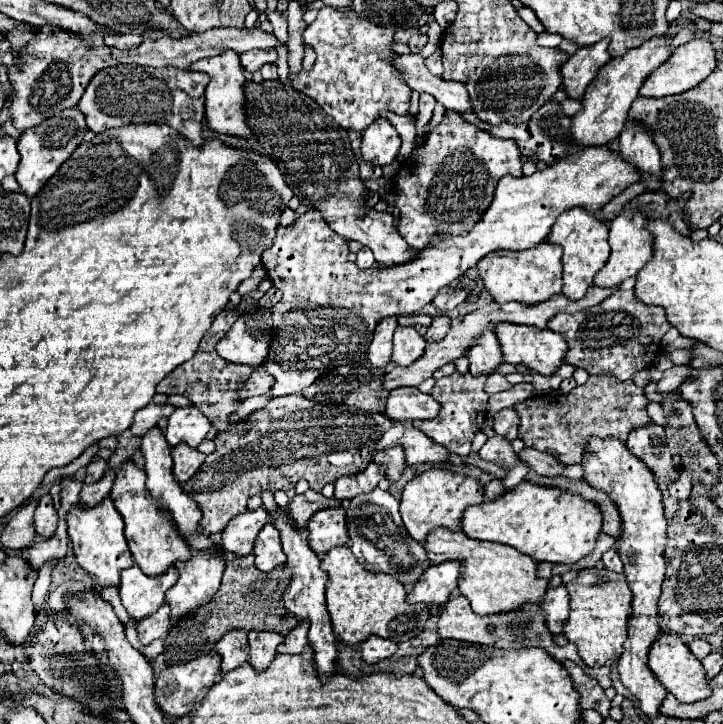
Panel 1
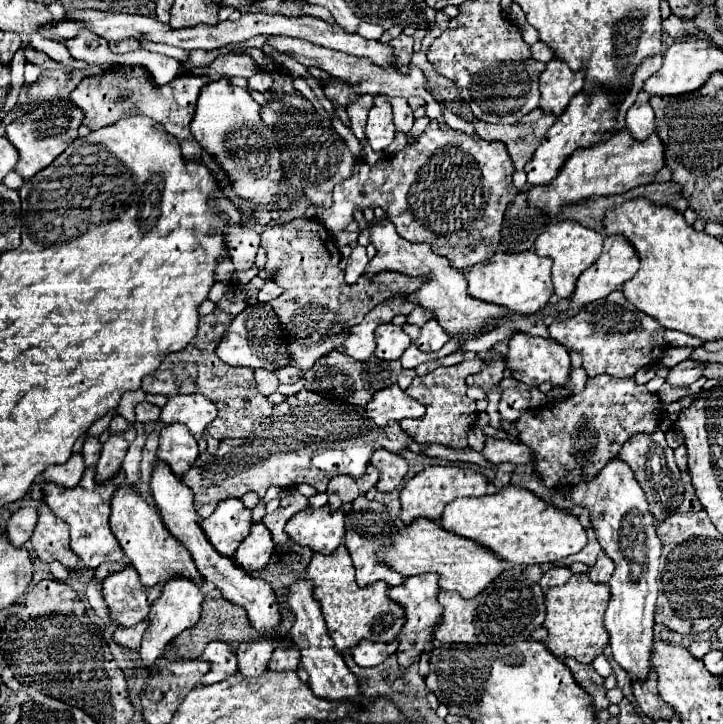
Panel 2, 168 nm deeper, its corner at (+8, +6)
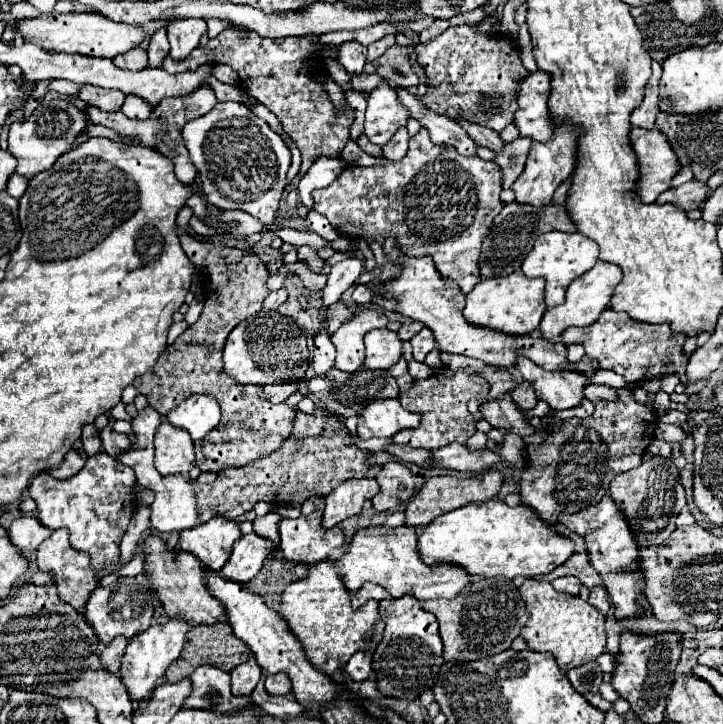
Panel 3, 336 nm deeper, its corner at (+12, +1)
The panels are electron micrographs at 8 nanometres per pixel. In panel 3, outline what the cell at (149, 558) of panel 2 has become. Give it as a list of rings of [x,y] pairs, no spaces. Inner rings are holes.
[[[148,536],[144,540],[144,558],[146,558],[146,568],[144,574],[150,578],[150,582],[156,588],[158,600],[162,602],[164,610],[172,618],[182,618],[190,626],[194,624],[216,624],[220,618],[226,614],[224,606],[208,594],[206,588],[206,566],[192,554],[188,552],[168,552],[166,542],[158,536]]]

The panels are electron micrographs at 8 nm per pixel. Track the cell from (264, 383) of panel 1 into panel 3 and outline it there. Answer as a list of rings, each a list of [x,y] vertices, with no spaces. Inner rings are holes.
[[[272,384],[272,386],[264,386],[264,396],[274,402],[280,404],[284,402],[288,396],[292,396],[294,392],[298,392],[298,384]]]

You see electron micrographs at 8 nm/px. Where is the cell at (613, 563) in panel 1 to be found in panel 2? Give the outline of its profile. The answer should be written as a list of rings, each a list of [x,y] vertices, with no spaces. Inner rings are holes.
[[[600,555],[600,557],[596,559],[596,563],[594,563],[594,567],[590,569],[590,579],[592,579],[592,581],[606,583],[606,581],[610,579],[612,571],[614,571],[612,561],[610,561],[606,555]]]

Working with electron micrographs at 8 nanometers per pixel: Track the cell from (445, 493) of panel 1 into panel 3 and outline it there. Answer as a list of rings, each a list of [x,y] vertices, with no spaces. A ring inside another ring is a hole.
[[[486,470],[484,474],[478,476],[470,476],[470,478],[456,478],[456,476],[438,476],[438,478],[430,478],[424,488],[408,502],[406,508],[406,524],[412,528],[422,528],[428,526],[434,518],[438,518],[444,512],[462,508],[464,504],[470,502],[486,502],[492,500],[498,492],[500,486],[504,484],[504,474],[500,470]]]

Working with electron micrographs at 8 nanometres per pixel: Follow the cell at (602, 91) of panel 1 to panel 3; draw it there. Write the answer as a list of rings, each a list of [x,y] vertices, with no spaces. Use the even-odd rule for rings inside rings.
[[[562,124],[560,128],[556,128],[552,138],[544,144],[532,142],[530,154],[528,154],[528,160],[526,160],[526,168],[518,176],[518,180],[512,184],[516,202],[532,204],[532,206],[546,206],[552,200],[554,190],[574,172],[576,142],[578,142],[578,130],[572,124]]]

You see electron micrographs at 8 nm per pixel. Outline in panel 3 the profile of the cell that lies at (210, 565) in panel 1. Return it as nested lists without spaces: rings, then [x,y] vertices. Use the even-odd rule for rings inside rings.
[[[168,618],[168,624],[162,626],[150,626],[148,630],[140,632],[130,640],[126,646],[126,652],[122,656],[122,668],[120,678],[130,694],[132,700],[142,702],[152,696],[152,690],[158,686],[158,680],[164,678],[166,668],[180,656],[184,646],[184,636],[188,632],[188,624],[180,618]]]

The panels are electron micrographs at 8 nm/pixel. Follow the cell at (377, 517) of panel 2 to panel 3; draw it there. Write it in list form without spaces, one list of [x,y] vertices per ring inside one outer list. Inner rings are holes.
[[[364,584],[356,594],[352,594],[352,608],[360,608],[368,600],[380,602],[380,600],[388,600],[388,598],[390,598],[390,594],[384,588],[376,586],[376,584]]]

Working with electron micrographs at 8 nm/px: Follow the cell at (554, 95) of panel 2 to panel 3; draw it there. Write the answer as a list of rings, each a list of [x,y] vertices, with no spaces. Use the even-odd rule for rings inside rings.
[[[534,72],[524,82],[520,82],[516,90],[518,110],[514,112],[512,124],[516,124],[520,136],[546,142],[554,128],[548,116],[548,92],[550,92],[550,76],[546,72]]]

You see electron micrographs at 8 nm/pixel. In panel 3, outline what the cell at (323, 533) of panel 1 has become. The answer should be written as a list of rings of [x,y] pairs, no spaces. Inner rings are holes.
[[[314,512],[310,516],[300,516],[296,520],[284,518],[278,524],[280,530],[280,550],[288,562],[314,564],[326,560],[334,548],[344,544],[342,530],[322,528],[320,516]]]

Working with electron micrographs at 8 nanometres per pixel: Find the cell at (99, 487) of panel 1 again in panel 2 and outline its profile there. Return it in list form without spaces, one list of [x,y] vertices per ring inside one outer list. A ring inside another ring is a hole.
[[[110,435],[108,441],[102,447],[98,465],[96,465],[96,483],[104,483],[108,479],[112,479],[122,465],[122,459],[128,451],[128,443],[120,437],[120,435]]]

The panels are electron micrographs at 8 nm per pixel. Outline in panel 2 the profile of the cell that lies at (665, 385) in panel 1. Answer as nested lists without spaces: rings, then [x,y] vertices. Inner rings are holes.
[[[686,359],[686,361],[678,363],[676,367],[672,367],[672,369],[668,371],[666,383],[670,383],[670,385],[680,385],[680,387],[688,387],[688,385],[692,385],[694,381],[698,381],[700,377],[702,377],[702,363],[692,361],[692,359]]]

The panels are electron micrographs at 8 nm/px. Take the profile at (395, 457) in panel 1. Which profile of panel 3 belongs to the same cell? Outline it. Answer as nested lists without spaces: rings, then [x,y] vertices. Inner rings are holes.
[[[390,462],[382,466],[376,480],[380,484],[380,492],[372,498],[372,506],[378,512],[392,512],[416,494],[412,472],[400,462]]]

